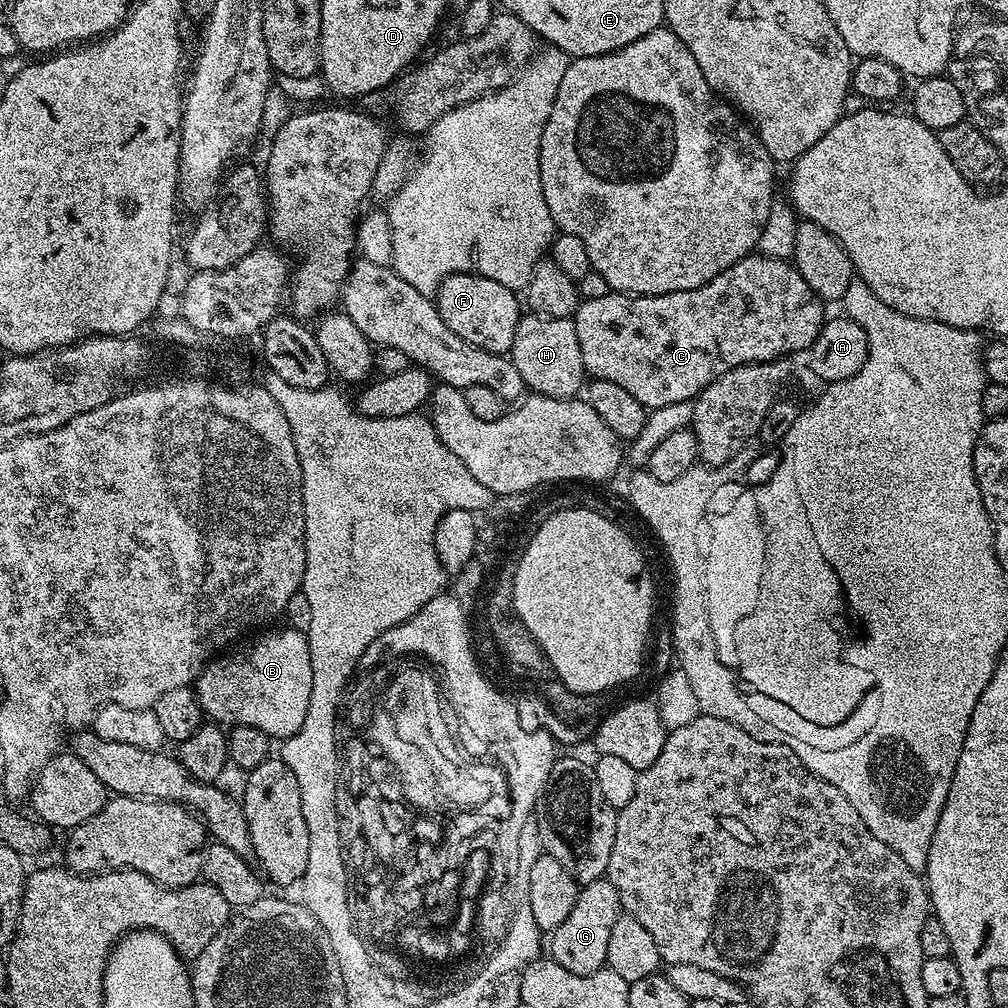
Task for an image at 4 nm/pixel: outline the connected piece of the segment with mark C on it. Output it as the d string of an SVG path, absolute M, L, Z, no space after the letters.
M753 254L742 257L738 262L734 262L734 266L722 270L722 274L710 278L710 282L706 282L694 290L678 290L657 296L633 296L612 292L606 298L580 300L576 306L574 319L576 321L576 333L578 334L578 346L582 346L582 362L584 363L585 373L597 380L615 382L617 386L623 386L629 394L634 394L634 398L638 398L638 402L642 402L645 408L651 410L670 406L671 403L686 403L695 400L696 395L703 388L710 386L710 382L714 382L714 378L722 378L722 374L726 374L738 366L761 364L762 362L788 358L791 357L791 352L807 353L808 349L812 347L814 338L818 338L818 334L824 325L826 319L824 308L826 308L825 301L816 296L814 290L810 290L810 286L806 286L802 274L798 274L795 264L787 259Z

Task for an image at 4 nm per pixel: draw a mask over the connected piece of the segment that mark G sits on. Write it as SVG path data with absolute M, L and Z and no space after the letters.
M606 878L583 885L577 891L574 910L566 917L566 922L550 933L552 952L550 959L570 970L570 974L594 974L605 967L610 950L610 933L614 931L614 922L622 915L618 890Z

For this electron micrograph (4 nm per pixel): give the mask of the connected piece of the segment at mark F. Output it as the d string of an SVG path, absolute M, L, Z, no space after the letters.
M451 272L434 293L434 303L442 322L470 346L501 354L511 353L516 327L522 315L522 300L513 289L494 282L494 278L477 276L470 272Z

